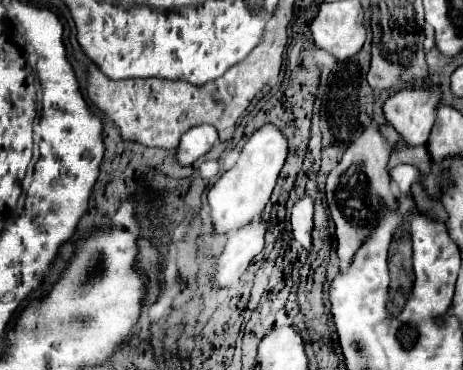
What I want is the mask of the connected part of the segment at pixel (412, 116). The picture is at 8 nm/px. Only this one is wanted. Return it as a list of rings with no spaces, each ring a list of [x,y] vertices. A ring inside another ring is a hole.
[[[404,87],[388,97],[384,115],[388,123],[400,133],[402,143],[416,147],[426,145],[434,125],[434,113],[440,101],[440,87]]]

